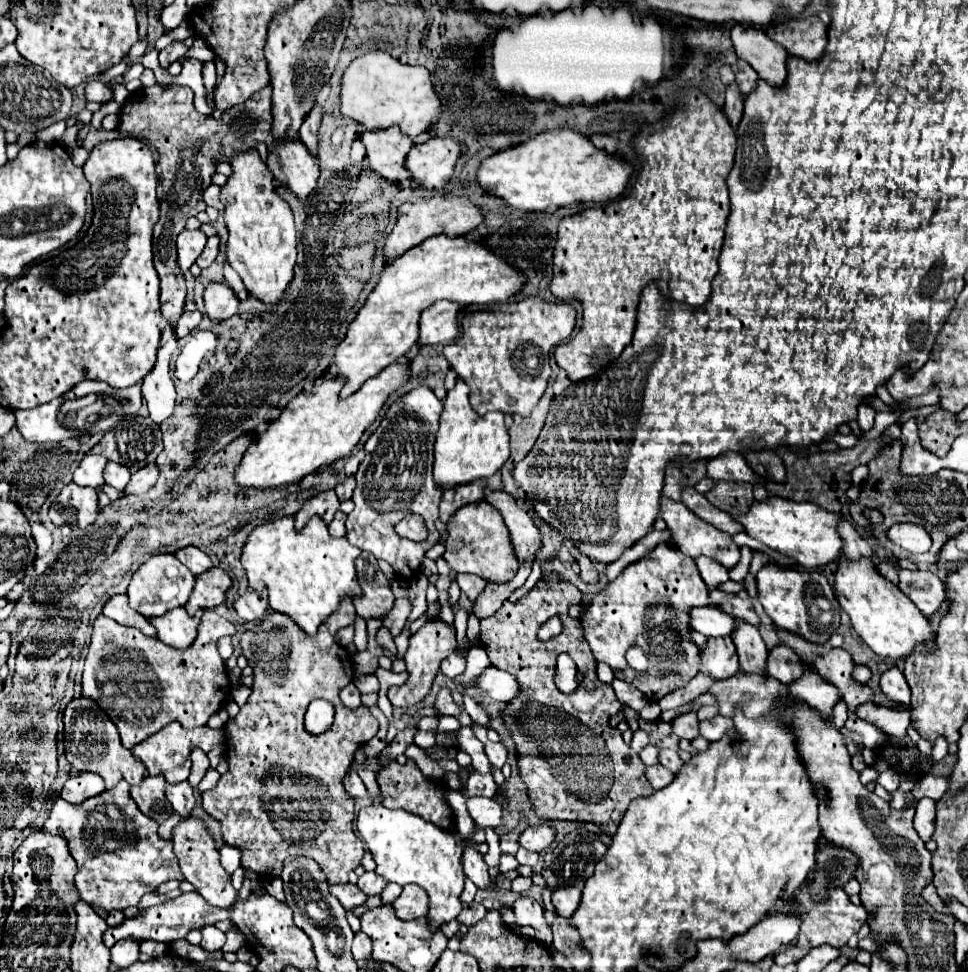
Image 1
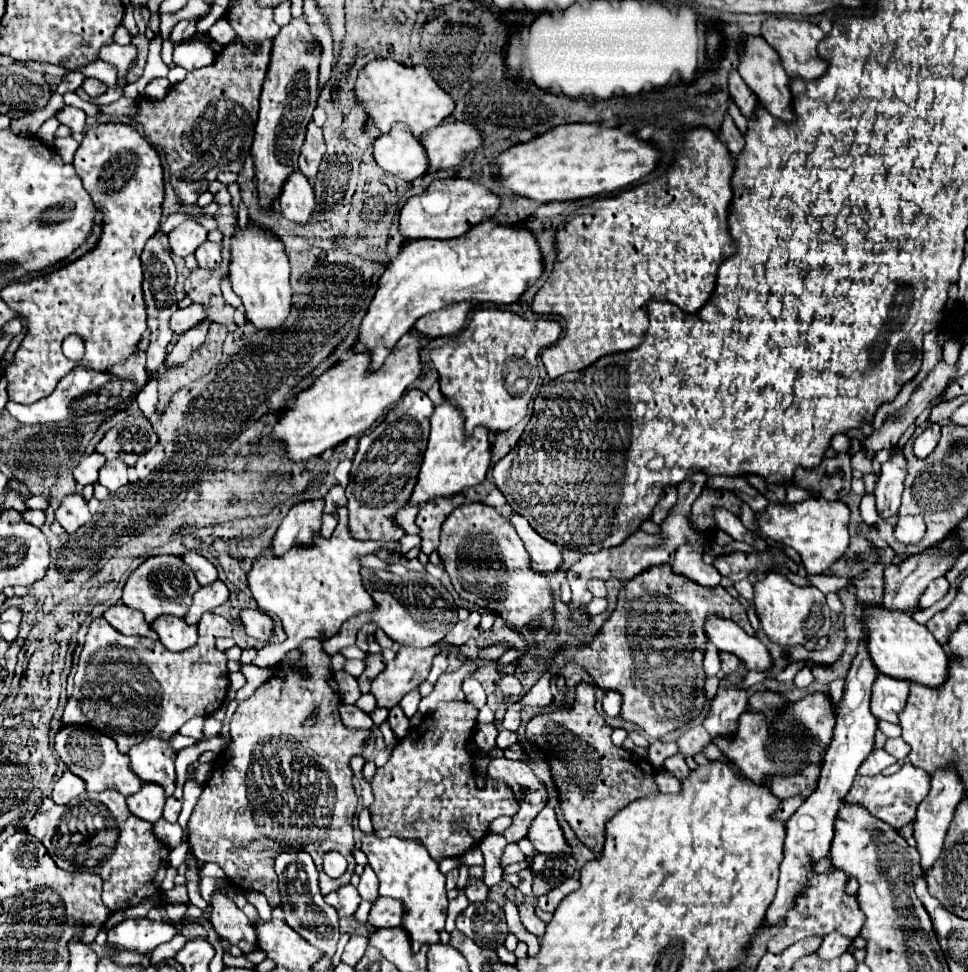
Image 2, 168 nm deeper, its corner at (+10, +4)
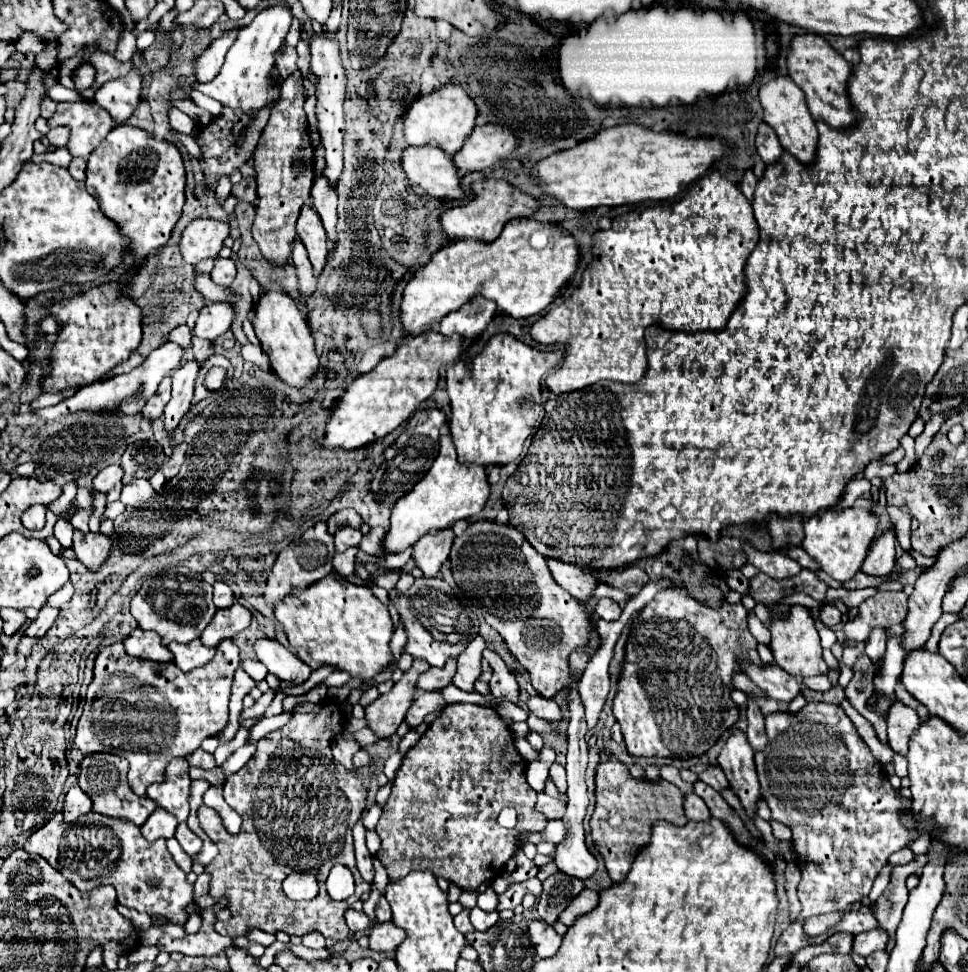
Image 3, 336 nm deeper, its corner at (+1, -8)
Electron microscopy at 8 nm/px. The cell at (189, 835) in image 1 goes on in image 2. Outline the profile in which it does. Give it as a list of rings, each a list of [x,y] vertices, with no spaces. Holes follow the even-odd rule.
[[[216,889],[210,897],[210,905],[212,905],[210,921],[220,937],[226,937],[232,945],[238,945],[242,953],[258,949],[254,927],[250,925],[242,909],[238,909],[236,903],[226,893]]]

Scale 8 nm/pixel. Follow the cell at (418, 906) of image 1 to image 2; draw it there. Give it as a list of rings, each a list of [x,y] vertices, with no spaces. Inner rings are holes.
[[[378,897],[370,909],[368,923],[372,927],[398,927],[402,923],[402,901],[394,901],[392,897]]]

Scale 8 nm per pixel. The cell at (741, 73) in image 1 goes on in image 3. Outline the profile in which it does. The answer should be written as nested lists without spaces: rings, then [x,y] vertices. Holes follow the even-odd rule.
[[[761,123],[757,129],[757,153],[765,165],[773,165],[775,161],[779,161],[779,157],[783,153],[783,147],[781,147],[775,131],[767,123]]]

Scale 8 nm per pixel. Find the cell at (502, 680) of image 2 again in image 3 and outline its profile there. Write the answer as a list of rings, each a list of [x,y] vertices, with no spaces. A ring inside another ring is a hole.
[[[541,695],[529,697],[527,711],[535,713],[539,719],[545,719],[545,721],[563,721],[563,717],[565,717],[561,707],[553,699],[545,699]]]

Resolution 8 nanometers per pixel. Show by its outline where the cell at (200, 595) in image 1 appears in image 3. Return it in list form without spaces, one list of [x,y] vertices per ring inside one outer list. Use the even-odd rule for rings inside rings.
[[[233,605],[231,609],[219,609],[207,629],[201,633],[201,643],[205,647],[217,647],[223,639],[233,639],[237,633],[251,625],[251,613],[243,605]]]

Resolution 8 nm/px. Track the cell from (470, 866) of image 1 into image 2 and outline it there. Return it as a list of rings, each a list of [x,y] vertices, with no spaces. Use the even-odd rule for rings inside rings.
[[[468,877],[468,881],[466,881],[466,885],[464,885],[462,891],[464,891],[466,897],[470,899],[470,903],[486,901],[486,897],[488,897],[488,887],[484,885],[484,881],[474,879],[474,877]]]

